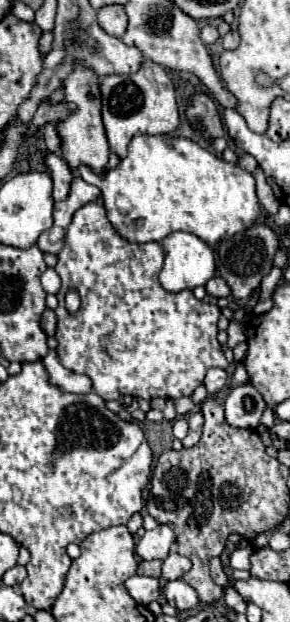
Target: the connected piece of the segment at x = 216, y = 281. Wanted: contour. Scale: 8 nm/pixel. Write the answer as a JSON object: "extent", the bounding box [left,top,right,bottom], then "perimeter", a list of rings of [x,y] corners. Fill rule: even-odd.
{"extent":[205,278,231,298],"perimeter":[[[211,278],[207,284],[205,284],[205,290],[209,296],[215,296],[215,298],[227,298],[231,294],[231,290],[227,288],[225,280],[223,278]]]}

